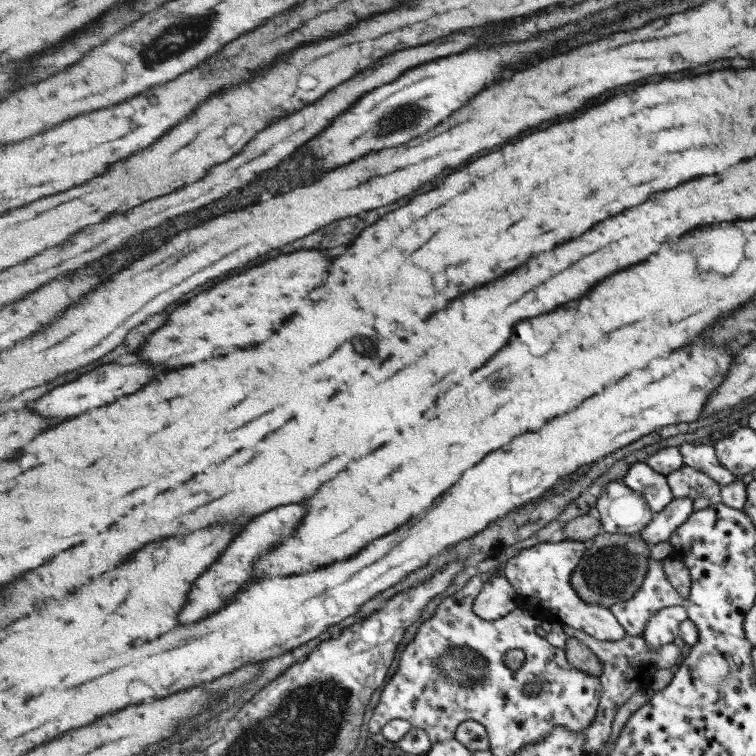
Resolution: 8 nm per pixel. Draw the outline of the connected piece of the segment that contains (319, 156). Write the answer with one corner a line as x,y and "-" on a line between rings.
569,24
565,26
565,30
559,28
559,30
551,30
549,34
543,32
533,40
519,42
517,46
507,44
503,48
493,48
493,50
473,48
449,58
435,60
419,68
406,70
405,74
399,76
397,80
369,92
351,108
341,112
319,136
303,144
289,159
283,161
283,165
287,167
291,159
295,161
295,157
313,153
313,157
319,161
319,169
327,172
355,162
375,151
407,144
433,130
453,112
467,105
477,93
482,93
492,86
495,78
506,76
501,72
509,70
515,62
523,60
525,56
537,54
547,46
553,46
555,42
561,42
563,38
573,36
575,32
577,32
577,24

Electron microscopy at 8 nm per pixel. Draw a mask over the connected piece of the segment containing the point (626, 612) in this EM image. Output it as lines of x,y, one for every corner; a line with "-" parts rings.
649,558
649,564
646,580
637,594
624,604
610,607
629,635
644,636
646,624
659,610
688,602
668,580
663,561

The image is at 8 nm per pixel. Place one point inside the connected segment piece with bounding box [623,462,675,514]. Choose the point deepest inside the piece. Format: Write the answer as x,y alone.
654,487

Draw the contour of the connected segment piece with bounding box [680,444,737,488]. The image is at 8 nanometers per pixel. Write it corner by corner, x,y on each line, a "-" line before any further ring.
683,444
680,450
684,456
684,465
691,466
711,476
713,481
718,483
719,488
737,480
737,476
731,475
715,459
713,446
707,446
707,444
699,446
697,444

